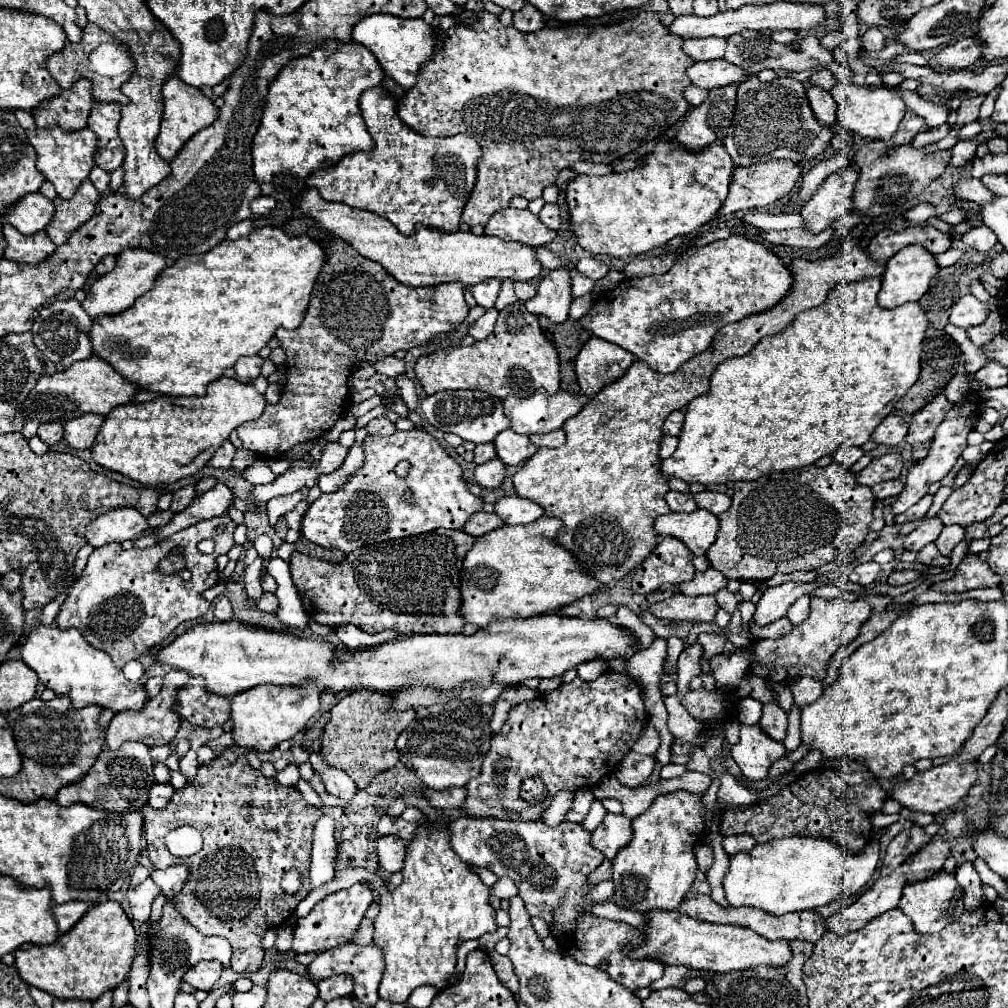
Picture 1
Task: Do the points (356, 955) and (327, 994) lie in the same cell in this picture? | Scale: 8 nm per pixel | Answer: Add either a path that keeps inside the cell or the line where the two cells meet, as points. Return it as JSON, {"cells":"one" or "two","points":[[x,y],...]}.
{"cells":"two","points":[[318,980],[324,980],[325,978],[330,978],[331,976],[348,974],[348,976],[352,976],[354,980],[354,990],[352,996]]}

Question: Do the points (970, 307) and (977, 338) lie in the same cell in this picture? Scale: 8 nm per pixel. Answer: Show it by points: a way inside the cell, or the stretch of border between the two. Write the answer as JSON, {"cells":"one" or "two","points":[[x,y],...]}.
{"cells":"two","points":[[966,329],[968,327],[976,326],[977,324],[984,322],[987,319],[987,316],[990,313],[992,313],[992,311],[999,310]]}

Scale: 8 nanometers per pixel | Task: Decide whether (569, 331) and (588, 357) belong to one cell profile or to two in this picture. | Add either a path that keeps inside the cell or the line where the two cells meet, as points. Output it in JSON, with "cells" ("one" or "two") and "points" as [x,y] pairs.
{"cells":"two","points":[[581,392],[574,369],[575,360],[585,342],[594,335]]}

